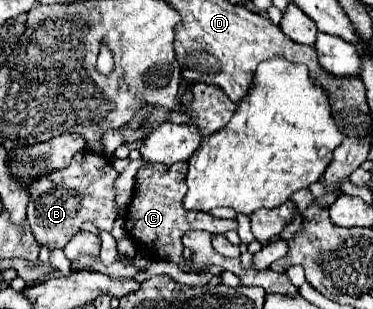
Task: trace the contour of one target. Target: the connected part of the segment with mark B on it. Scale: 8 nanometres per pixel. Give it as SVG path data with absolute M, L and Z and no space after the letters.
M79 150L67 168L51 170L35 178L29 186L29 206L27 206L27 220L35 234L35 240L39 244L47 244L49 248L63 248L81 230L85 222L93 222L99 230L111 232L117 220L117 206L115 206L115 180L117 178L119 174L113 168L111 160L105 156L93 154L91 150Z

